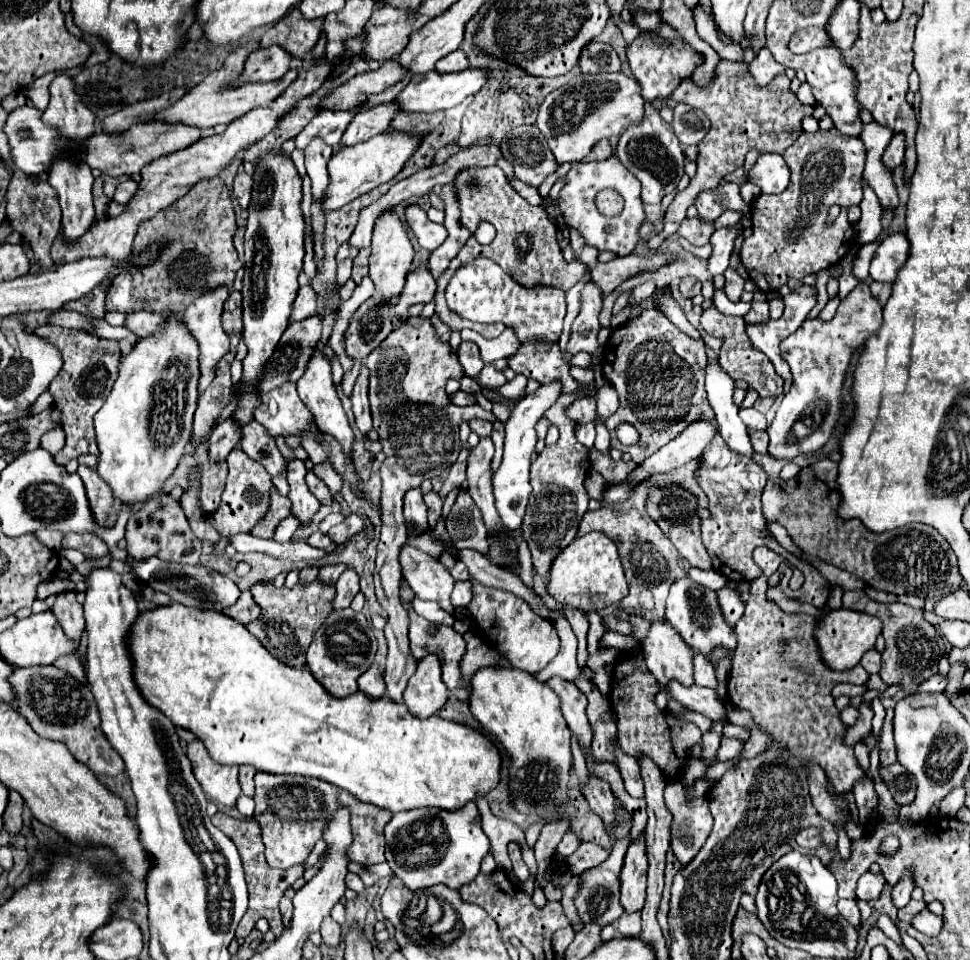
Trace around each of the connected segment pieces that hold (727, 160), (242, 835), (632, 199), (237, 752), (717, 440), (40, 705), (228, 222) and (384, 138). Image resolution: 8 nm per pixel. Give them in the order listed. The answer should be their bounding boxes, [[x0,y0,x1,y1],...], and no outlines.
[[648,61,814,251],[212,813,304,937],[558,155,646,257],[128,603,500,813],[696,432,830,609],[8,665,124,777],[106,177,242,313],[324,131,422,211]]

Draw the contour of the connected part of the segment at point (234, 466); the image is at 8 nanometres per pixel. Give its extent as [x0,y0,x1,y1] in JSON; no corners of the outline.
[210,447,272,547]

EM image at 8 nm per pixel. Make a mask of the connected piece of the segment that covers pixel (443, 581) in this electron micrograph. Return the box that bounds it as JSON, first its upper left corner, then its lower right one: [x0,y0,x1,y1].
[400,543,454,613]

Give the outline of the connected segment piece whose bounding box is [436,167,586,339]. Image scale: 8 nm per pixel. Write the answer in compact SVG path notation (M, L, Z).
M500 167L466 169L454 179L454 183L458 187L462 225L474 233L478 229L480 221L488 221L496 227L496 239L488 245L480 245L476 241L476 237L470 237L468 243L462 247L462 251L450 261L450 267L438 279L436 313L440 313L440 319L446 325L450 325L450 329L468 327L468 329L480 333L484 339L494 339L504 331L504 323L480 325L480 323L474 323L468 319L460 319L460 315L454 315L454 311L448 311L448 305L444 299L444 287L448 287L448 279L452 279L452 271L456 271L456 267L462 267L464 263L470 263L472 259L478 259L478 257L488 257L494 263L498 263L520 285L526 285L526 287L548 285L548 287L558 287L562 291L568 291L572 285L576 285L582 279L586 265L580 261L572 261L572 263L564 261L562 251L556 241L556 225L548 221L548 215L542 207L530 205L526 199L522 199L512 189L512 185L506 181Z

